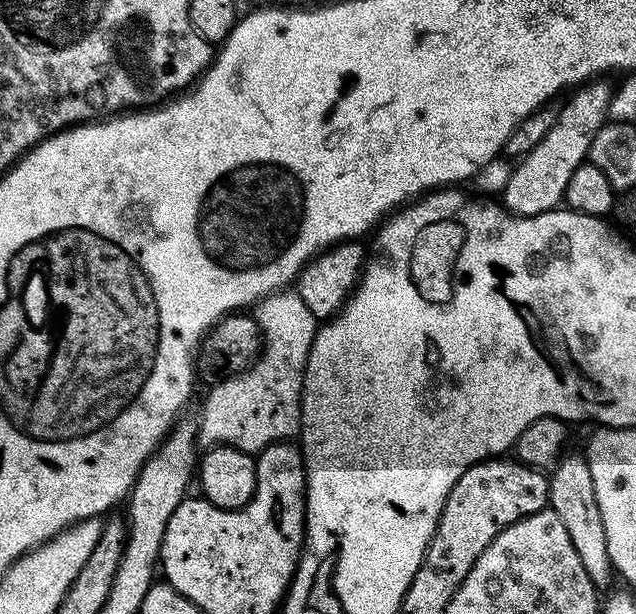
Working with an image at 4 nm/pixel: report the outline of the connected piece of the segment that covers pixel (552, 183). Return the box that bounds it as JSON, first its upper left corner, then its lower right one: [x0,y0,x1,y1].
[500,80,612,218]

